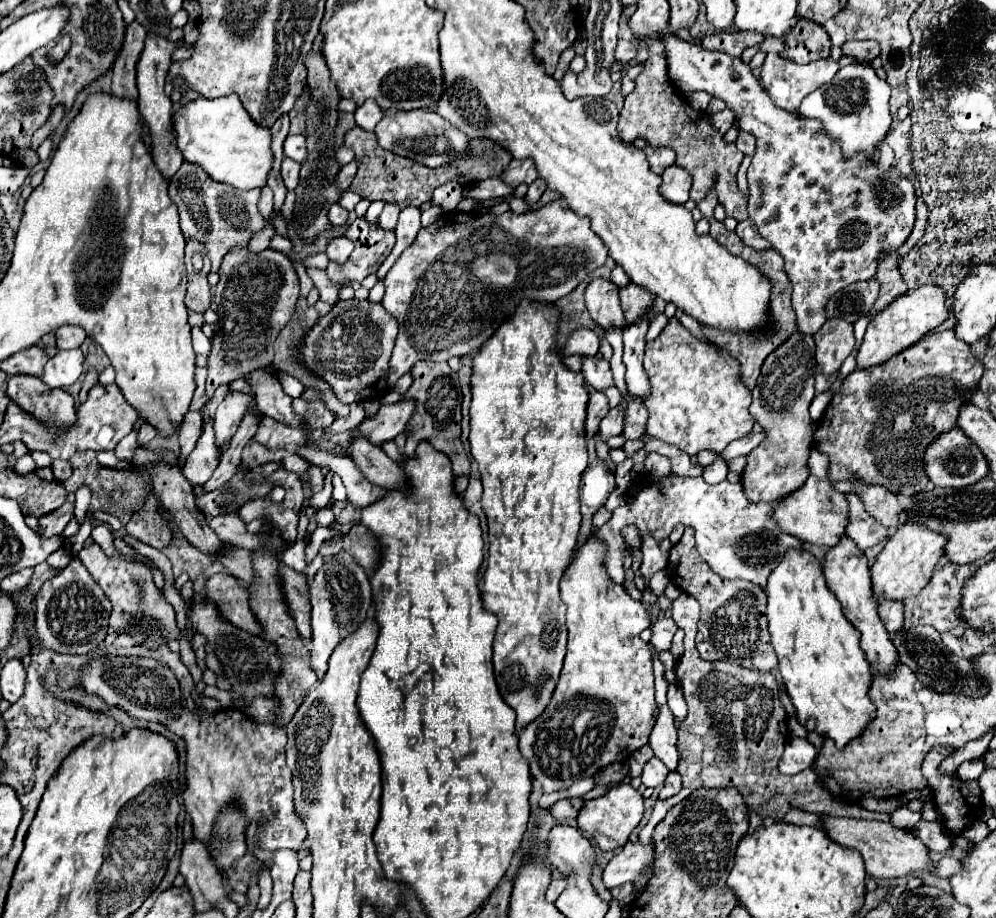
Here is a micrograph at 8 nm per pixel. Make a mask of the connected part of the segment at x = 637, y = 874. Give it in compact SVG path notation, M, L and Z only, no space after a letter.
M627 842L623 852L609 860L609 864L603 870L603 884L607 890L617 888L625 882L633 882L635 892L641 892L647 880L641 880L641 870L651 864L653 860L653 848L643 844Z

